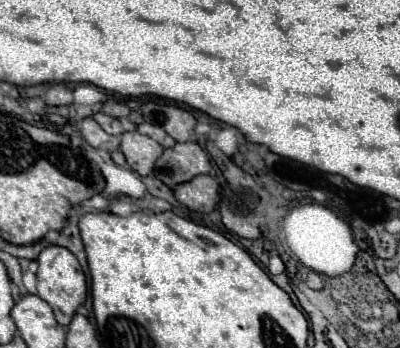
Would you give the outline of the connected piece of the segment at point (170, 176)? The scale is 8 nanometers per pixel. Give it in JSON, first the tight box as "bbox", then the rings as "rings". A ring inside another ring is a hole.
{"bbox":[154,142,208,188],"rings":[[[196,142],[176,144],[174,148],[164,150],[154,168],[154,176],[160,178],[168,188],[174,188],[182,182],[190,182],[192,178],[208,172],[208,154]]]}

